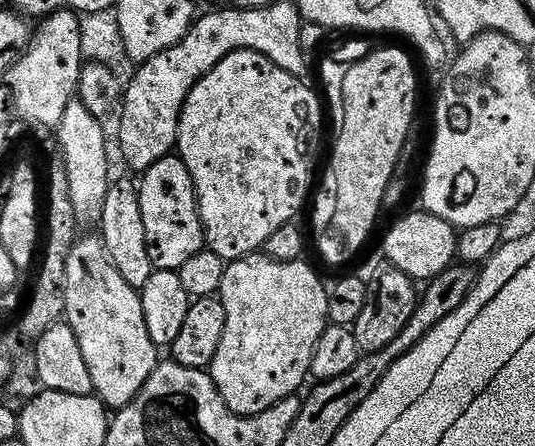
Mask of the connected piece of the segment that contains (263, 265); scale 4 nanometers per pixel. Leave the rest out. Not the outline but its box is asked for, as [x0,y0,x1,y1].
[207,256,329,414]

